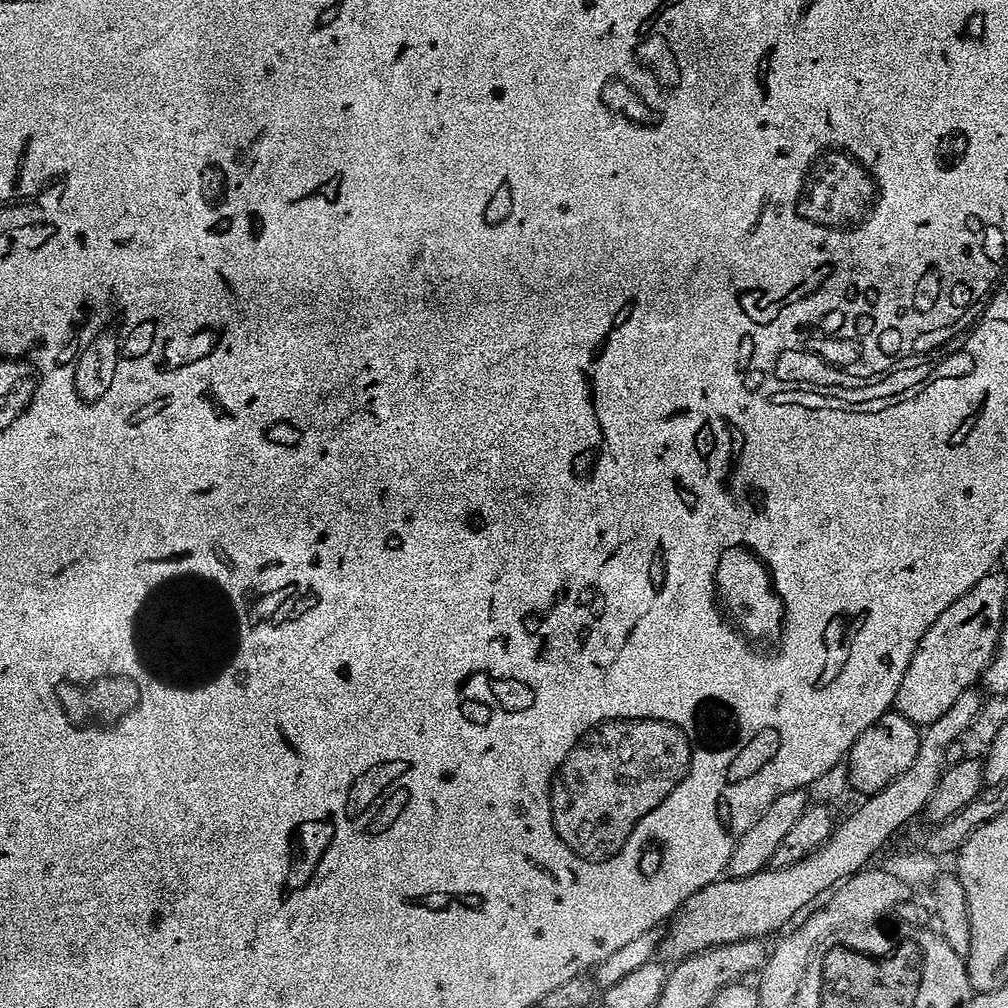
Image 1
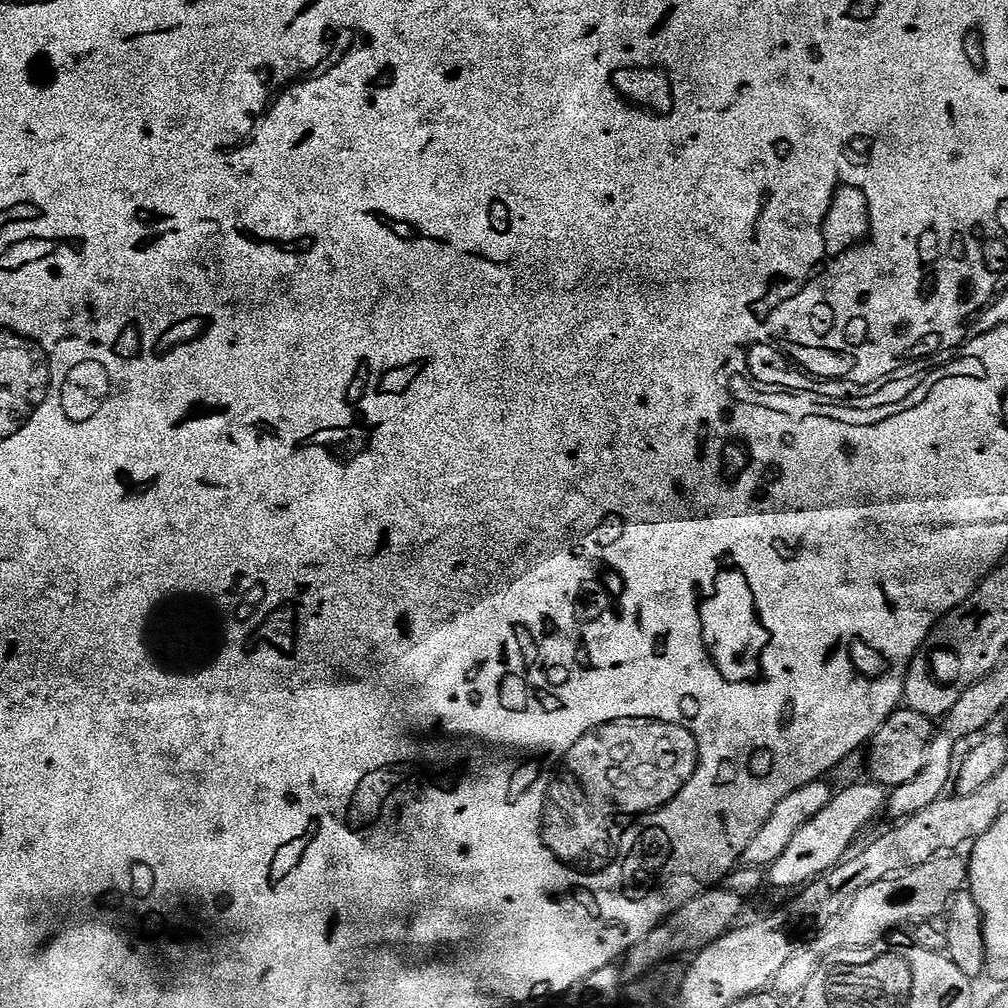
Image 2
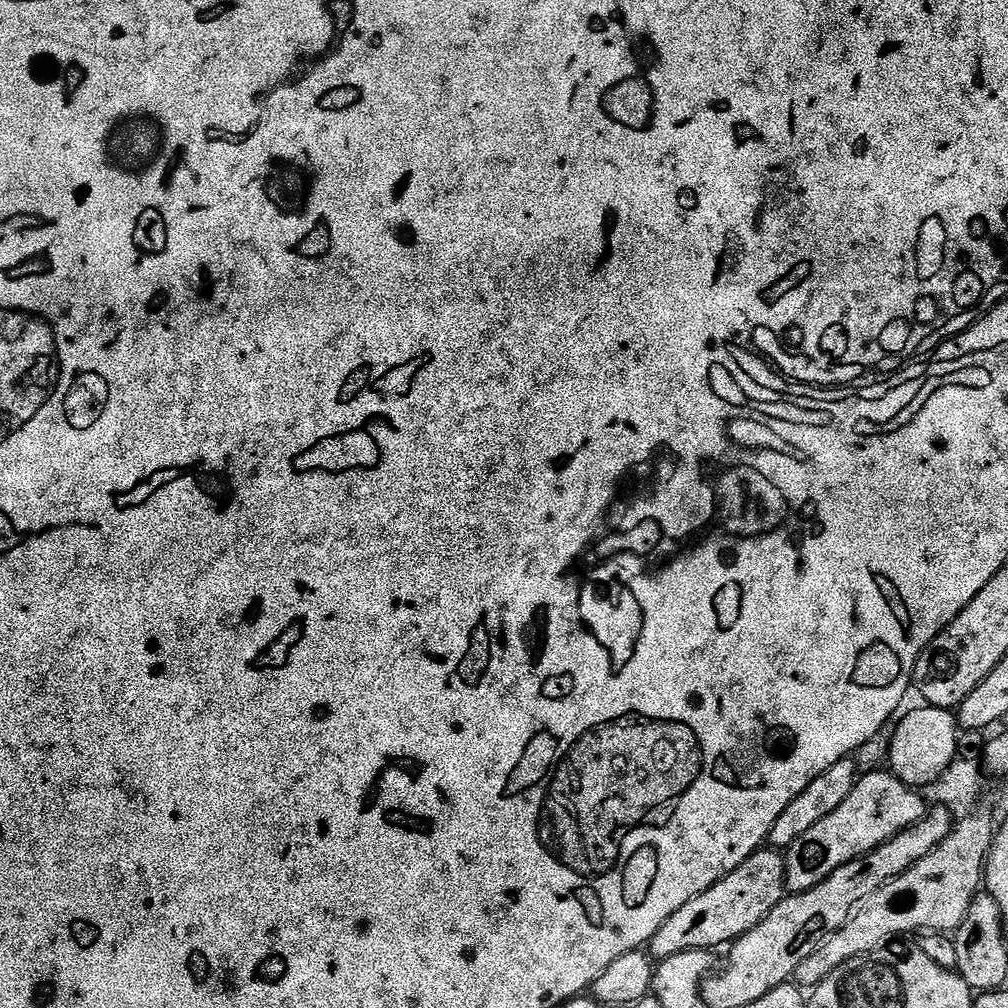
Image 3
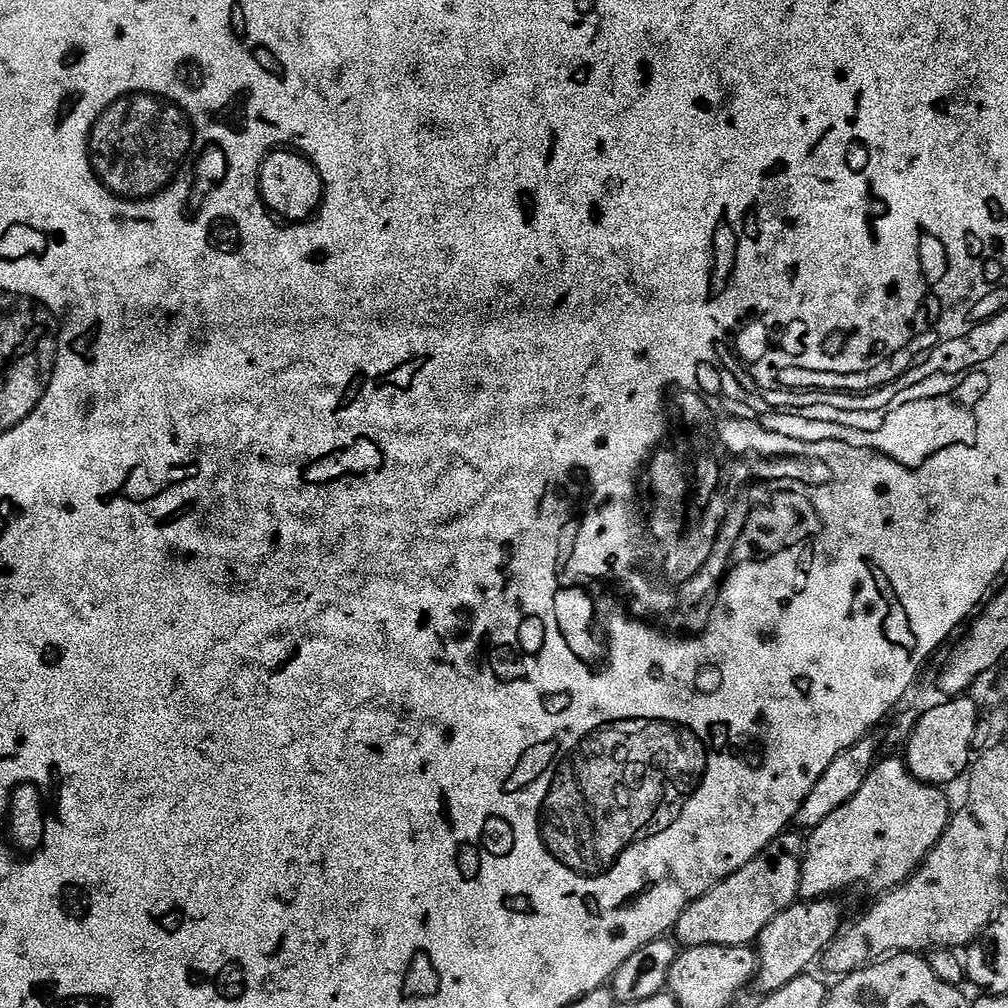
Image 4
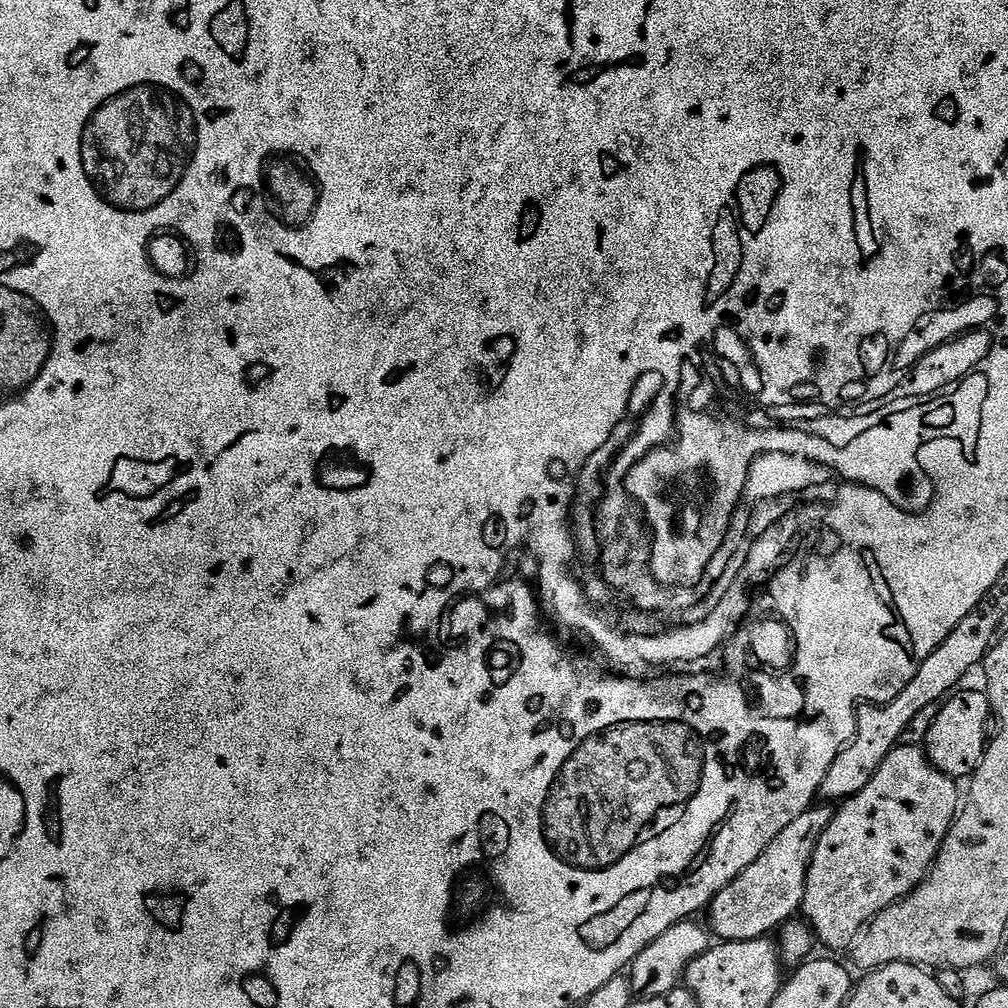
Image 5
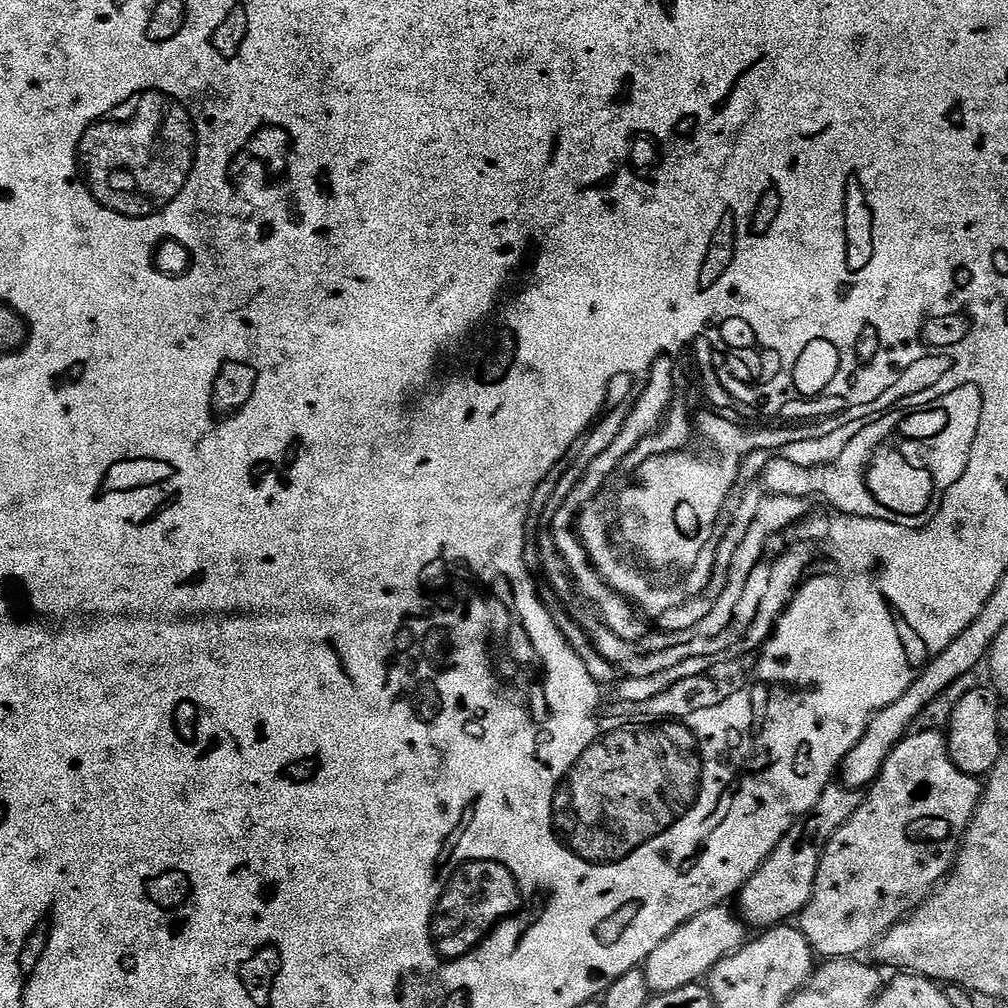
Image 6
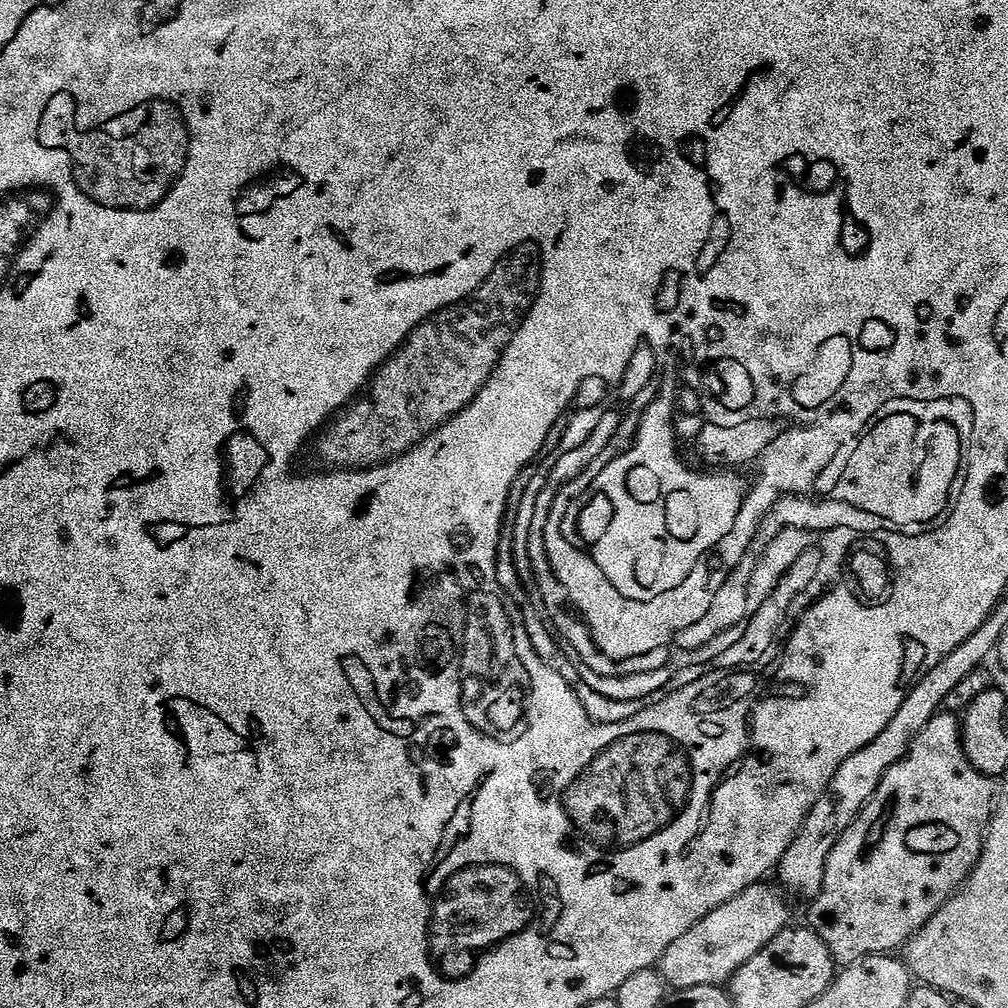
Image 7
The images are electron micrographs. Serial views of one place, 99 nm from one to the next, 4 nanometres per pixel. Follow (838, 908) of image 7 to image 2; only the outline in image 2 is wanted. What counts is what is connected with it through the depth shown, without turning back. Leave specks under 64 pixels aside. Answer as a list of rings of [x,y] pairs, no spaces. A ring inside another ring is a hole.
[[[861,782],[859,784],[841,787],[833,795],[830,806],[819,811],[798,834],[794,834],[790,846],[766,870],[766,880],[776,888],[792,888],[799,890],[805,884],[817,880],[823,872],[829,872],[835,864],[840,863],[853,851],[856,839],[867,830],[880,816],[880,811],[886,808],[886,792],[875,782]]]

